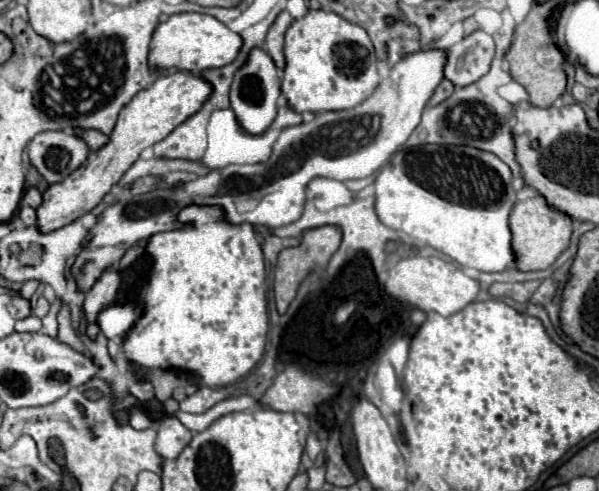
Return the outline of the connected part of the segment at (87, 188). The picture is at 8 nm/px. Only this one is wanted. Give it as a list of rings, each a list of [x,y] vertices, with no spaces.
[[[170,71],[166,75],[160,75],[152,87],[148,89],[142,89],[122,111],[120,111],[120,117],[118,117],[118,123],[110,135],[110,141],[98,149],[98,151],[92,151],[90,157],[86,159],[86,163],[82,167],[78,167],[72,175],[68,175],[68,179],[62,179],[60,183],[54,183],[54,185],[48,185],[46,191],[42,193],[42,205],[36,209],[36,227],[38,231],[56,231],[68,223],[74,223],[78,217],[82,217],[84,213],[92,211],[102,199],[104,195],[112,189],[114,183],[120,181],[120,177],[128,171],[128,167],[132,167],[132,163],[138,159],[138,155],[146,149],[146,147],[152,147],[154,143],[162,141],[164,137],[168,137],[180,123],[184,123],[190,115],[194,115],[202,105],[204,101],[210,97],[210,83],[204,81],[200,75],[186,75],[182,71]]]

